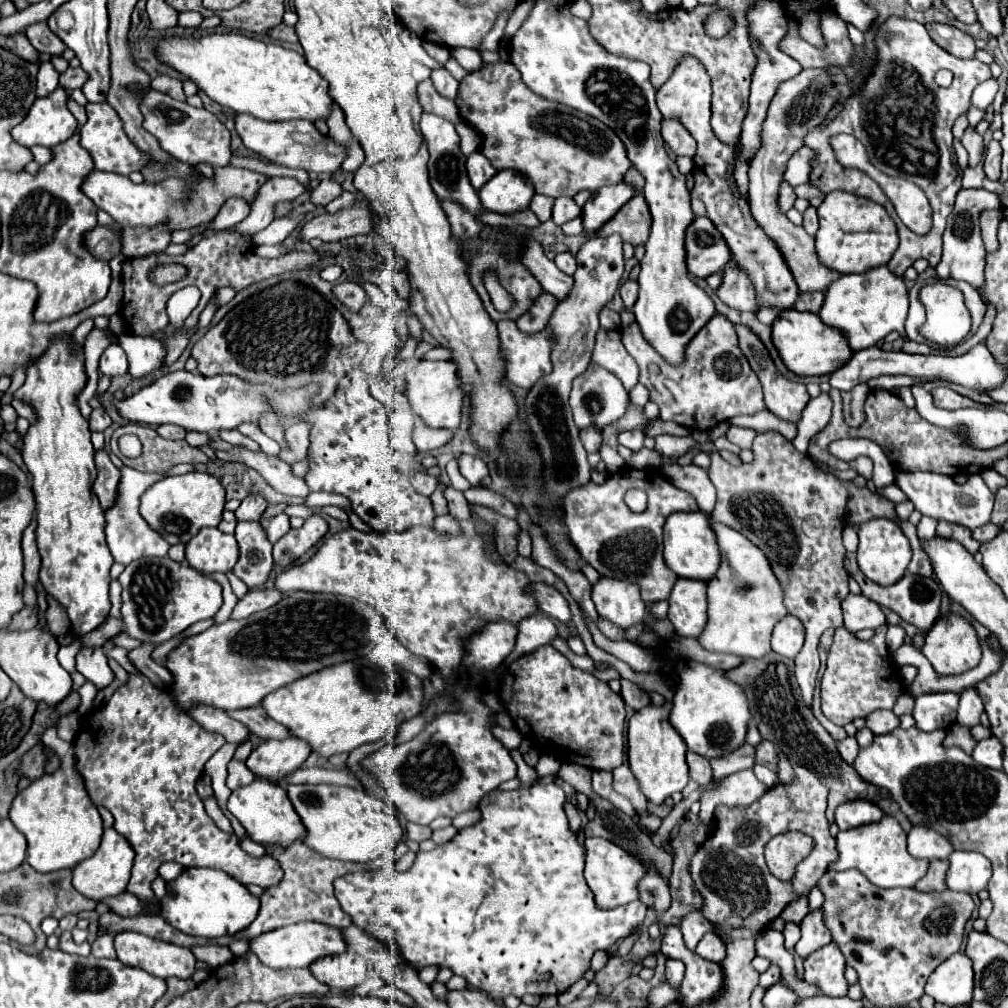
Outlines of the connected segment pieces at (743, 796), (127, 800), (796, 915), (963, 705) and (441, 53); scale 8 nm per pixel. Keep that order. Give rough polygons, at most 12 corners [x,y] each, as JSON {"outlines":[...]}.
{"outlines":[[[738,771],[700,797],[708,825],[718,805],[750,807],[768,789],[754,771]],[[130,673],[85,718],[86,791],[136,851],[128,891],[166,861],[272,887],[204,811],[224,737]],[[800,895],[786,911],[784,921],[800,923],[808,915],[808,897]],[[974,687],[960,693],[956,723],[974,727],[980,723],[982,699]],[[423,41],[423,47],[442,65],[450,58],[447,47]]]}

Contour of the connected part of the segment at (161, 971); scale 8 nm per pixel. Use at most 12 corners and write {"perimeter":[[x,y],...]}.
{"perimeter":[[116,933],[124,965],[162,979],[196,971],[186,947],[142,933]]}

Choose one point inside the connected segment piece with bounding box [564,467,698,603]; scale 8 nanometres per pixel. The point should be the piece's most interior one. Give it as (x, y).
(618, 543)

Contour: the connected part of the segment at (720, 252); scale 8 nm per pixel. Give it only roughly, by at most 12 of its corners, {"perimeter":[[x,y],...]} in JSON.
{"perimeter":[[706,217],[686,229],[688,271],[700,279],[732,259],[722,233]]}

